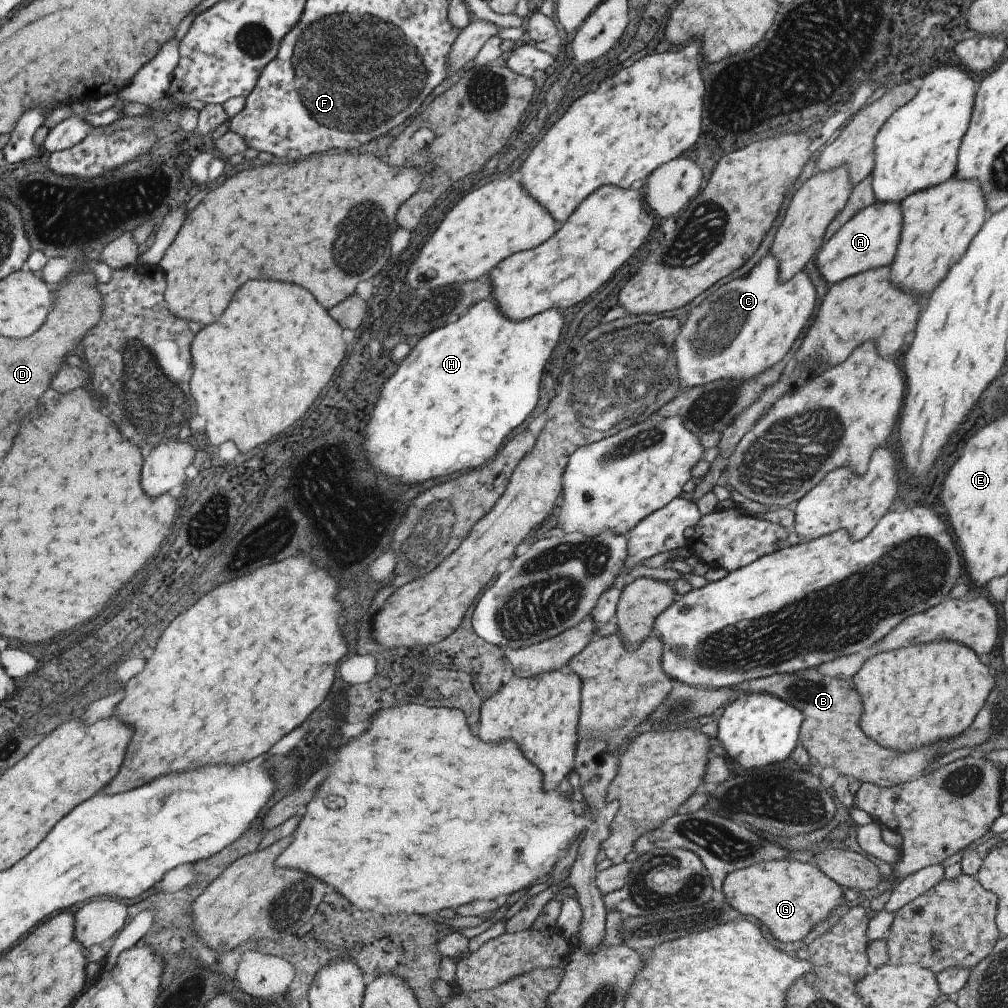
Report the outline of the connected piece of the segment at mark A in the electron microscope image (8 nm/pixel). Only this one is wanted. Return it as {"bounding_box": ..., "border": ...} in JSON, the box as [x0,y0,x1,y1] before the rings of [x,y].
{"bounding_box":[814,203,901,285],"border":[[[877,203],[862,208],[854,214],[837,232],[822,241],[814,254],[814,270],[818,271],[827,285],[844,278],[889,264],[900,235],[901,213],[899,203]]]}

